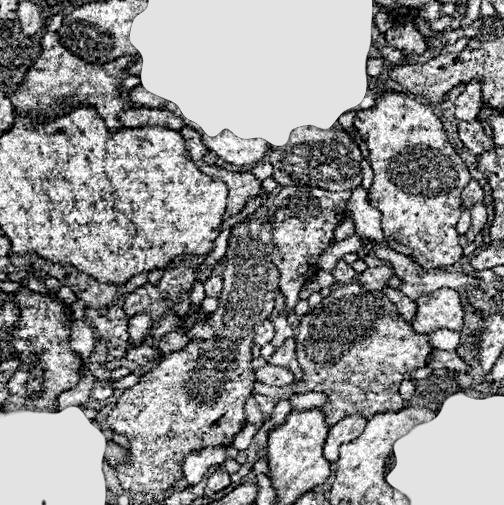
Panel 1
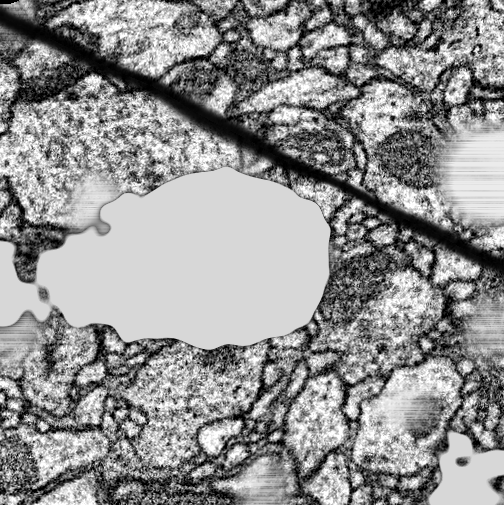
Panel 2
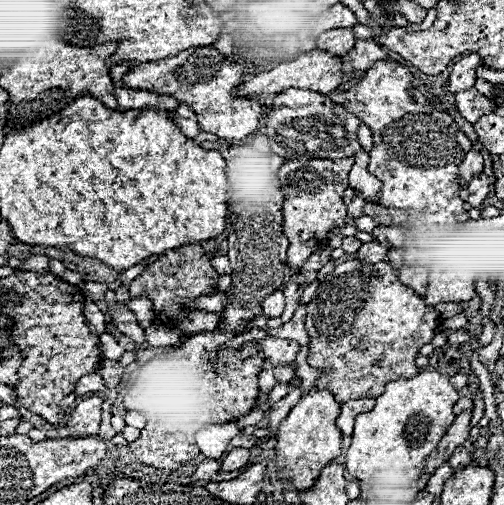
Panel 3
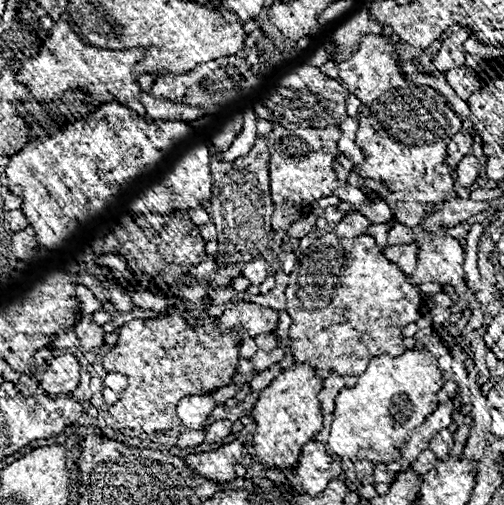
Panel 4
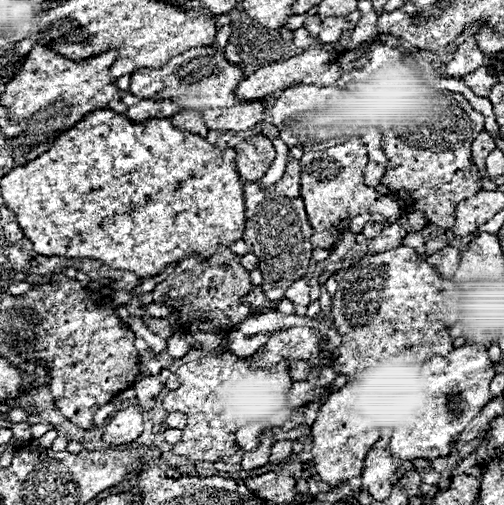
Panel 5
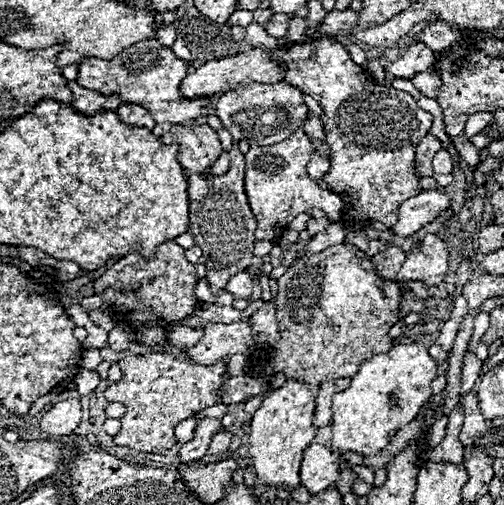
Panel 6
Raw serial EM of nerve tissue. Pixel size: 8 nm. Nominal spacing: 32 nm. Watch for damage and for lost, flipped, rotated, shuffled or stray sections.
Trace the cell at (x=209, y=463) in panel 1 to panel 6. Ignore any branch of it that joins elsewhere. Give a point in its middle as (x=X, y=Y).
(x=184, y=431)

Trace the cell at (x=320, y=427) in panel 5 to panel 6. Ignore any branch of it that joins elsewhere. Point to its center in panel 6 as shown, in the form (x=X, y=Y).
(x=282, y=430)

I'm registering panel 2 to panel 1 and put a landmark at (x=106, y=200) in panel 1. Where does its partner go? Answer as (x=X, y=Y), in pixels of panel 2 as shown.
(x=121, y=154)

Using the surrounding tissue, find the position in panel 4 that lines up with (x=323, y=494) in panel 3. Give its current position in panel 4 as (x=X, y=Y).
(x=303, y=471)

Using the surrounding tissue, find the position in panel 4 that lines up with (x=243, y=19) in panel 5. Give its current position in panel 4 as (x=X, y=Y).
(x=266, y=29)

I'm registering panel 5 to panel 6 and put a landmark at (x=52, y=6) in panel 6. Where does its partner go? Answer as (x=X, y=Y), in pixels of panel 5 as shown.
(x=103, y=17)

